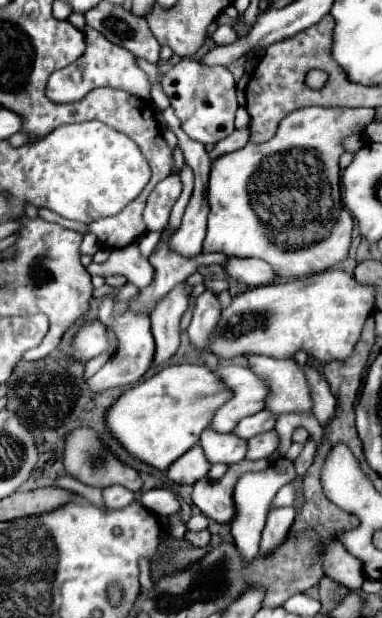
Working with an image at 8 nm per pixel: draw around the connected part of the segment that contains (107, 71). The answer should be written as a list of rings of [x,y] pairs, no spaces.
[[[84,28],[84,36],[86,36],[86,50],[84,54],[70,66],[56,70],[46,86],[46,96],[52,102],[76,102],[80,98],[84,98],[84,94],[88,94],[90,90],[98,88],[98,86],[108,86],[108,88],[118,88],[118,90],[126,90],[132,92],[134,96],[140,96],[142,100],[150,100],[150,80],[148,76],[136,66],[134,54],[128,52],[126,48],[120,48],[112,42],[108,42],[104,36],[100,36],[100,32],[96,32],[94,28]]]

